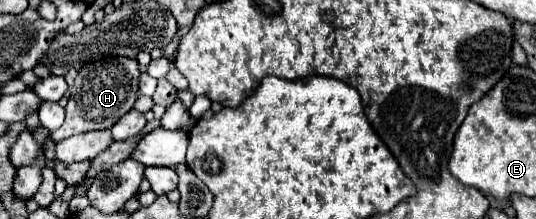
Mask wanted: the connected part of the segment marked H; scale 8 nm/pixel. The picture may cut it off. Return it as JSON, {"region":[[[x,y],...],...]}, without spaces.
{"region":[[[104,58],[98,62],[84,64],[78,72],[68,104],[66,104],[66,120],[64,124],[50,132],[52,142],[62,142],[68,136],[90,132],[90,130],[106,130],[116,124],[128,110],[132,110],[138,92],[138,62],[130,58]]]}

